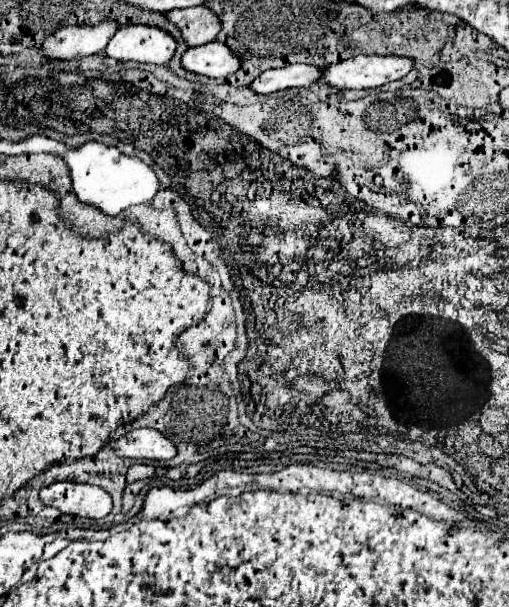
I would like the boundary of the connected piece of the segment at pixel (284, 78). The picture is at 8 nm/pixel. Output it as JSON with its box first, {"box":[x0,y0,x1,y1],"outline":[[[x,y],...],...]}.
{"box":[251,65,325,93],"outline":[[[287,65],[261,73],[251,83],[251,89],[257,93],[275,93],[289,87],[309,87],[323,79],[323,71],[325,67],[319,65]]]}

